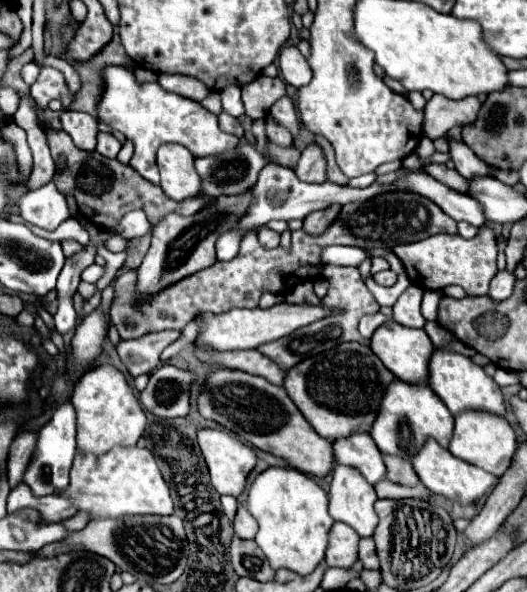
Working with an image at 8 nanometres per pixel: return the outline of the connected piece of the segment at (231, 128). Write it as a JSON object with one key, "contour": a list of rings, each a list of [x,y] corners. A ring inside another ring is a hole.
{"contour":[[[222,111],[222,113],[218,115],[218,121],[220,121],[220,127],[222,127],[226,133],[236,135],[238,139],[244,137],[244,131],[242,131],[242,127],[240,127],[240,123],[238,123],[236,117],[232,117],[232,115],[228,115],[228,113]]]}

